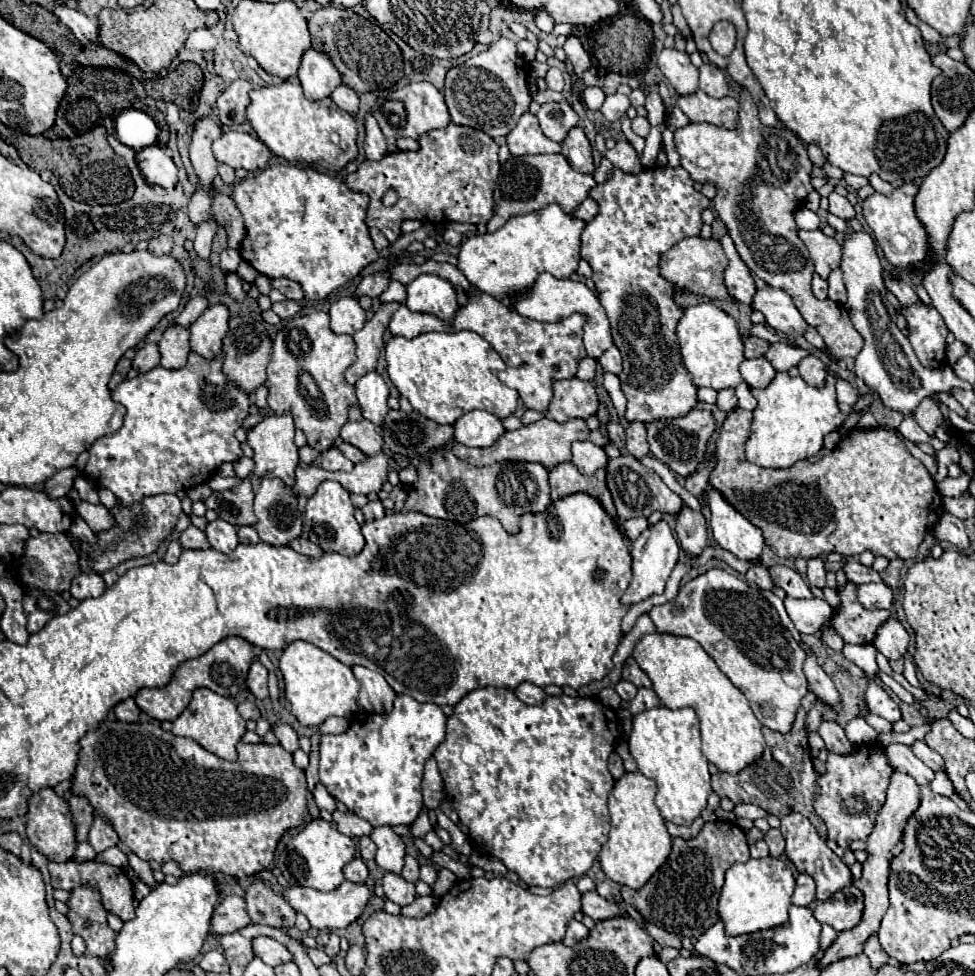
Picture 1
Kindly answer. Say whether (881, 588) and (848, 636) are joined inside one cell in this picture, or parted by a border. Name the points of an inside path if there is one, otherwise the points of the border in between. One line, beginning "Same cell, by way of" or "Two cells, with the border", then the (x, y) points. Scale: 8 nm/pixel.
Two cells, with the border (858, 586), (856, 592), (857, 599), (859, 600), (859, 603), (861, 603), (861, 605), (865, 607), (865, 609), (889, 610)

